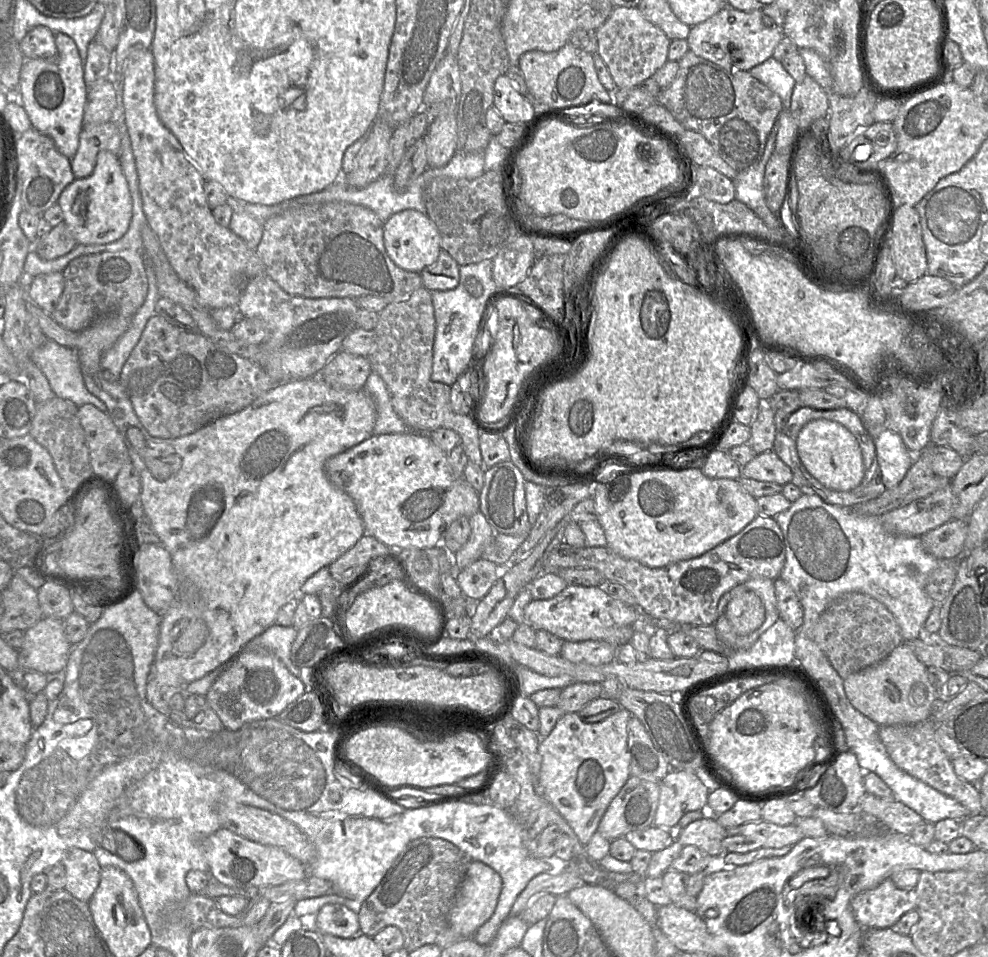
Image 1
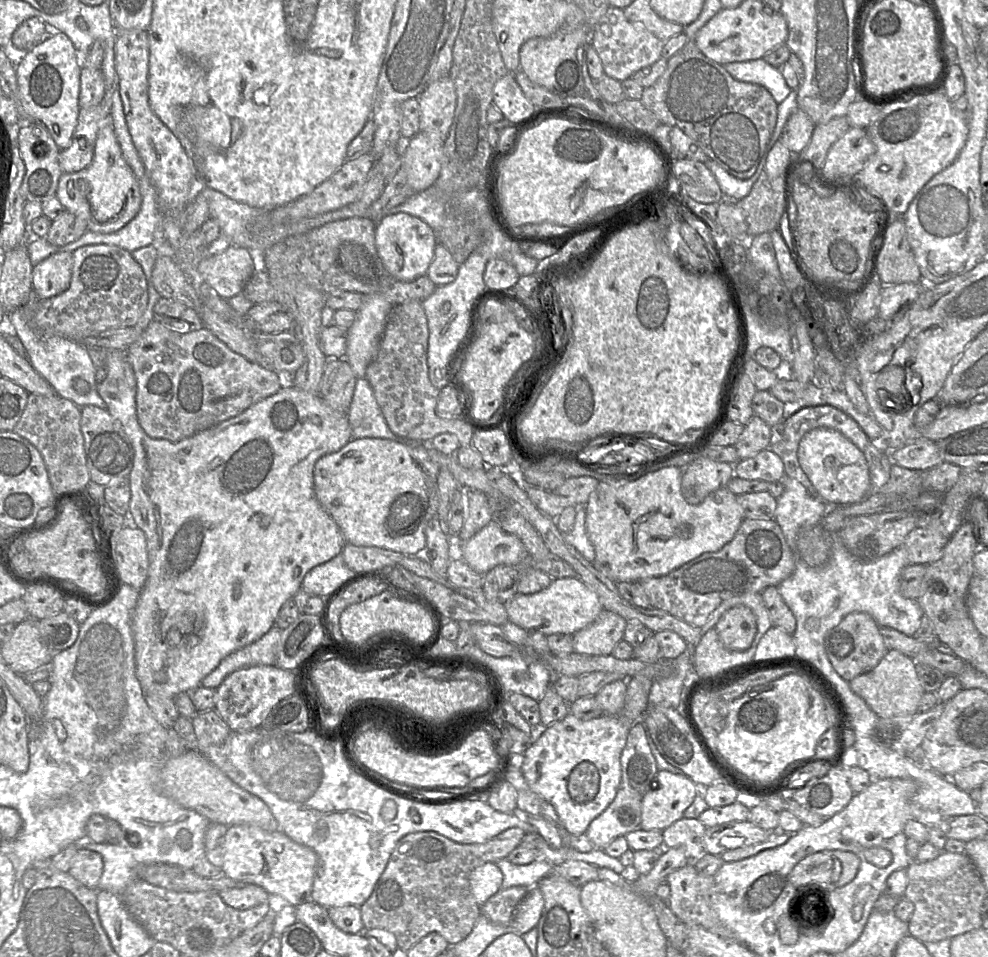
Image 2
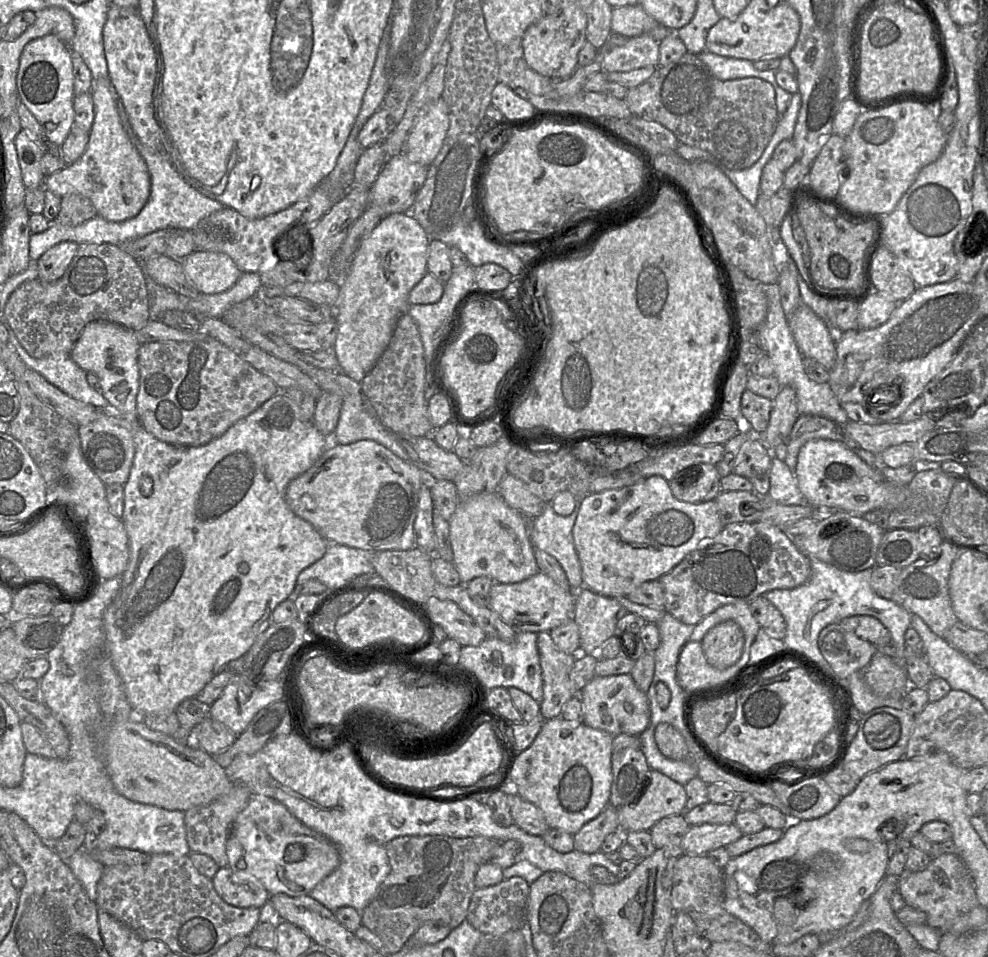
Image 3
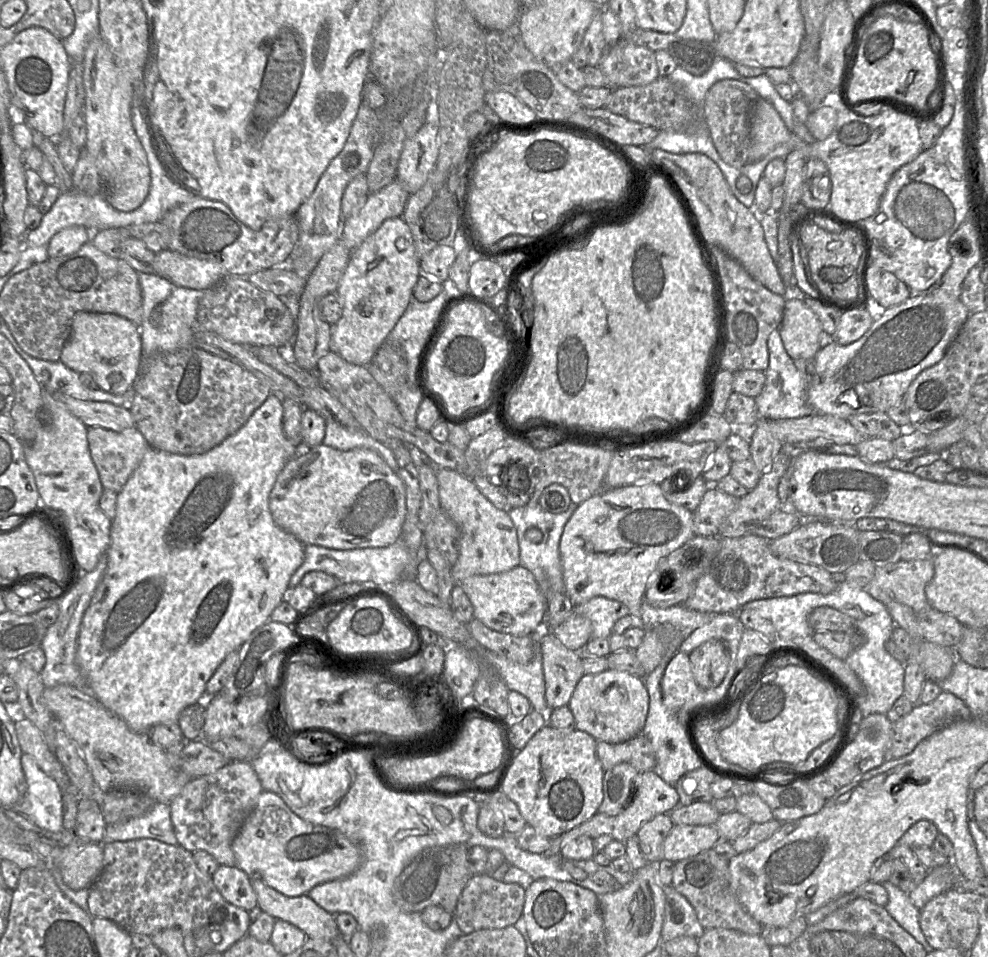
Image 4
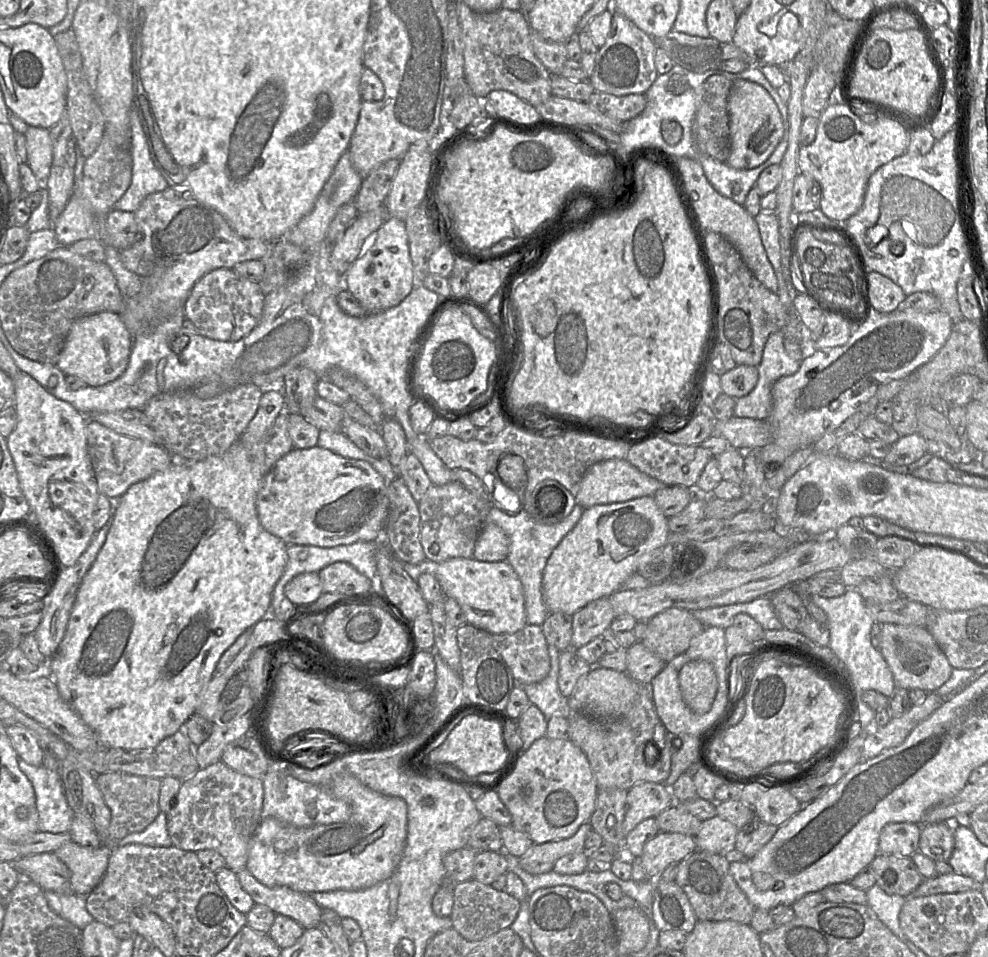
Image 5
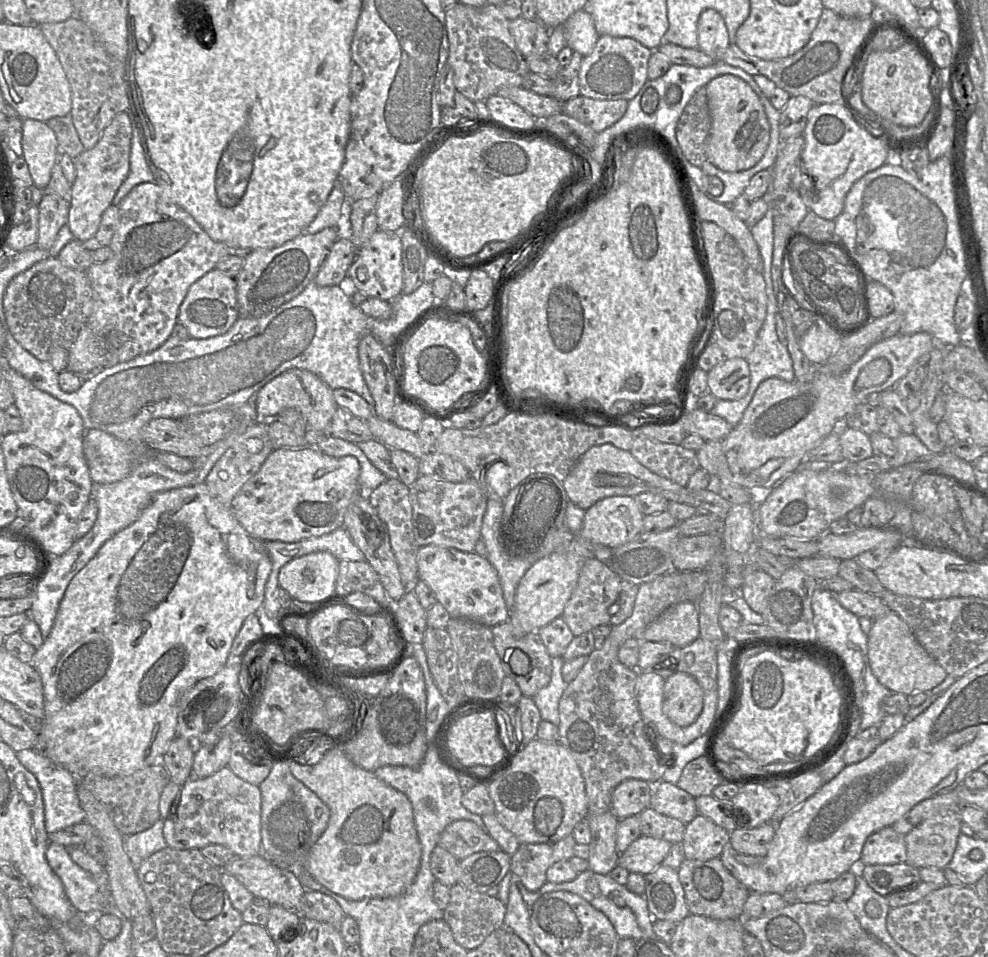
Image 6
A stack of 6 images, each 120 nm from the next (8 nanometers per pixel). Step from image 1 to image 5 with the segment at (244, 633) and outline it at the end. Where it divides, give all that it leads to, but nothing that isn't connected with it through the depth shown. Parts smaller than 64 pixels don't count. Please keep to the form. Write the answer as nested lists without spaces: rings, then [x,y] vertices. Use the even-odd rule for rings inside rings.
[[[104,311],[83,316],[73,322],[56,365],[65,375],[76,376],[88,386],[102,386],[124,373],[133,342],[119,314]],[[265,391],[248,427],[225,453],[198,462],[175,460],[169,468],[133,484],[118,500],[113,500],[115,510],[106,540],[82,579],[65,635],[55,654],[46,660],[44,668],[44,673],[55,681],[62,699],[95,732],[105,748],[153,750],[163,739],[183,730],[186,721],[196,713],[201,695],[214,676],[215,667],[223,653],[267,612],[274,587],[288,561],[287,544],[262,528],[257,515],[256,499],[266,475],[264,437],[283,412],[282,391]]]

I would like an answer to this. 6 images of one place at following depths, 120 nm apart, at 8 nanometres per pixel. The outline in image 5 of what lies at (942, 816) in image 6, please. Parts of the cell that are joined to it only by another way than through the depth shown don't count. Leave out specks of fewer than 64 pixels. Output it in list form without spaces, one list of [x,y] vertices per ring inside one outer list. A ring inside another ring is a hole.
[[[951,823],[923,825],[919,852],[933,861],[948,861],[953,853],[955,837]]]

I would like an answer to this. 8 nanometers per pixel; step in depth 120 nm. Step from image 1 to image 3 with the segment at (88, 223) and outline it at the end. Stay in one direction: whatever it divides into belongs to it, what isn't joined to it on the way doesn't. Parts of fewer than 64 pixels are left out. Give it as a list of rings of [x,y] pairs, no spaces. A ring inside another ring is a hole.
[[[93,78],[90,92],[94,121],[87,148],[73,164],[47,176],[45,189],[59,197],[81,194],[91,200],[98,216],[107,221],[121,222],[137,216],[147,203],[151,191],[150,174],[121,122],[117,109],[118,94],[110,78]]]

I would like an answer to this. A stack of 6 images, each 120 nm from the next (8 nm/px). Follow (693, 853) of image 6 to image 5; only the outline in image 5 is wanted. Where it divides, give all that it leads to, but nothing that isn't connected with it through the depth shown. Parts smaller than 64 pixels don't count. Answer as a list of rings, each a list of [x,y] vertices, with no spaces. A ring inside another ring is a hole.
[[[719,816],[705,820],[694,836],[697,851],[724,854],[733,850],[738,832],[735,825]]]

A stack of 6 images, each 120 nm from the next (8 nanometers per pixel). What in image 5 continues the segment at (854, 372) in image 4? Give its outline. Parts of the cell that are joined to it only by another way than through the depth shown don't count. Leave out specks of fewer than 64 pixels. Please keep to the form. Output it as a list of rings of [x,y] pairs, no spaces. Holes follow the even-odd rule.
[[[915,310],[878,314],[854,331],[848,342],[832,349],[817,350],[801,362],[798,372],[781,377],[772,388],[773,408],[767,419],[773,428],[773,440],[758,448],[760,458],[767,467],[780,466],[794,452],[809,447],[825,434],[833,431],[852,416],[859,407],[875,395],[884,384],[906,379],[920,366],[929,362],[949,338],[954,322],[943,310],[922,313]]]

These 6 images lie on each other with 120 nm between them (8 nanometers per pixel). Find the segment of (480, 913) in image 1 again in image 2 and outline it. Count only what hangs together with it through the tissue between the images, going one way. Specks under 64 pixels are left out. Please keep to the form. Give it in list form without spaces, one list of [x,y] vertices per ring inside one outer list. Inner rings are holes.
[[[485,863],[470,874],[470,888],[477,903],[482,905],[502,886],[503,874],[496,863]]]

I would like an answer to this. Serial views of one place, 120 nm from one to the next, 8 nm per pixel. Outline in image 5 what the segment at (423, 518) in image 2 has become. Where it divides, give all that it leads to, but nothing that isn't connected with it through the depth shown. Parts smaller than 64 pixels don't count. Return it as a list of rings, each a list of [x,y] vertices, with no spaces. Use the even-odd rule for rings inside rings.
[[[314,446],[294,448],[280,458],[264,476],[256,499],[260,525],[287,545],[331,548],[356,542],[375,542],[388,516],[387,485],[382,476],[366,461],[342,457]]]

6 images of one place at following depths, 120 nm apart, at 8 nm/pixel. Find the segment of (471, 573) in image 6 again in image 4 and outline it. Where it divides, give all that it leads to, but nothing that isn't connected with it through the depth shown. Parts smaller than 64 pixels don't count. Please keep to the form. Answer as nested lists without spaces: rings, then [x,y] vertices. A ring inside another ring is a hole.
[[[517,566],[498,574],[471,576],[457,585],[462,586],[472,603],[473,617],[491,630],[513,636],[541,631],[547,611],[547,598],[528,569]]]

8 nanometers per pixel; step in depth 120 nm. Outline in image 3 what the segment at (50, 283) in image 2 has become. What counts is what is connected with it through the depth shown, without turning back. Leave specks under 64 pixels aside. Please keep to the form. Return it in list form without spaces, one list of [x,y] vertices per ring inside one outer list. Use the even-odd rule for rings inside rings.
[[[64,241],[47,250],[37,260],[38,278],[46,282],[54,282],[65,273],[74,258],[79,244]]]

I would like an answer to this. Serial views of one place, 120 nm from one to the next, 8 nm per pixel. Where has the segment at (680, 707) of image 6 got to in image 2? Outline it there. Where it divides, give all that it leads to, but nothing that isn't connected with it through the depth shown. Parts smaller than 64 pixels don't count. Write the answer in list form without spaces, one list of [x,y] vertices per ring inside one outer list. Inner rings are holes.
[[[738,605],[727,610],[714,628],[725,649],[742,652],[752,645],[757,622],[751,609]]]

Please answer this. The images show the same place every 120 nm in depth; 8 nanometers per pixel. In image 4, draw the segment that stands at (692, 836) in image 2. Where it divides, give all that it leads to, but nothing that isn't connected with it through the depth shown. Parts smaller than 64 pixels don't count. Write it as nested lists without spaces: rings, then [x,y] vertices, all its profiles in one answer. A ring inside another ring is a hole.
[[[658,814],[639,829],[635,837],[648,862],[663,860],[663,843],[674,826],[669,814]]]

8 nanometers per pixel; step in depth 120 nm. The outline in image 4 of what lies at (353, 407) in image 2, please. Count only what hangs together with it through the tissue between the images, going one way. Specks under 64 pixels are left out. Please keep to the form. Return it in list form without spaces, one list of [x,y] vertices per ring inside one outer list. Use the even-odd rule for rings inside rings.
[[[326,422],[324,445],[341,451],[366,448],[379,454],[397,472],[397,461],[391,448],[371,437],[364,429],[348,429],[336,422]]]

